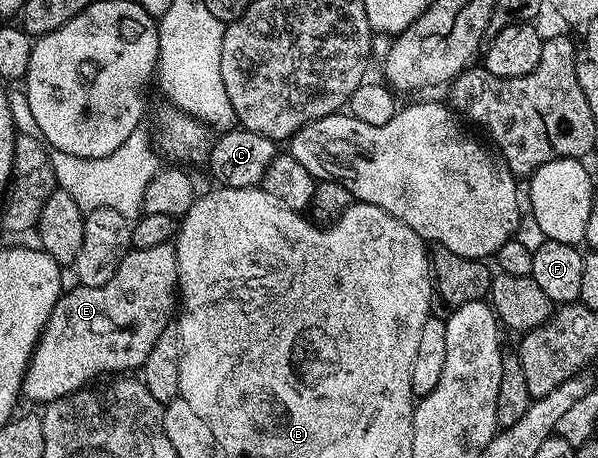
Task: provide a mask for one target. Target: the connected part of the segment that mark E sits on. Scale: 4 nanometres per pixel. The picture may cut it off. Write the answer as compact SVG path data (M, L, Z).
M164 243L151 249L130 250L107 285L73 285L70 291L68 288L57 298L55 309L51 309L51 317L47 317L47 325L35 345L33 356L29 358L29 368L25 370L21 382L21 395L33 403L48 405L65 395L73 395L76 391L88 388L96 375L113 377L118 373L136 372L147 361L164 327L174 318L178 303L176 246Z

